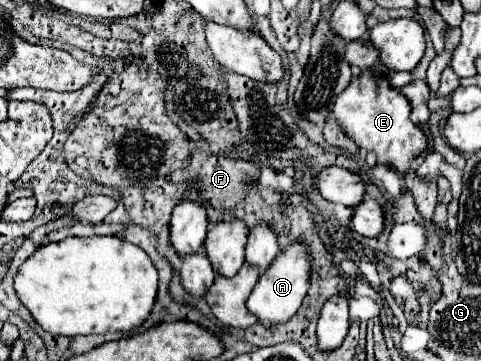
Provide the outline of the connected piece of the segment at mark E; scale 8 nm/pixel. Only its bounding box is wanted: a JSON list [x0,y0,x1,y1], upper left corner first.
[331,71,431,175]

